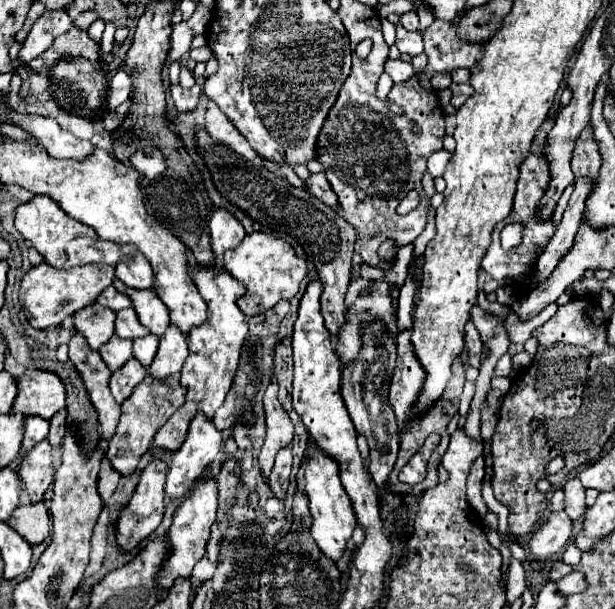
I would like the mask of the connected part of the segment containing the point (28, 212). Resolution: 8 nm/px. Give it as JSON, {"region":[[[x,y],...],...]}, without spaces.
{"region":[[[40,194],[34,196],[30,202],[20,204],[16,208],[16,218],[14,218],[16,230],[44,256],[44,260],[54,266],[54,268],[72,268],[72,266],[84,266],[84,264],[116,264],[124,256],[134,254],[136,246],[134,244],[116,244],[108,240],[100,240],[96,232],[70,218],[50,196]]]}

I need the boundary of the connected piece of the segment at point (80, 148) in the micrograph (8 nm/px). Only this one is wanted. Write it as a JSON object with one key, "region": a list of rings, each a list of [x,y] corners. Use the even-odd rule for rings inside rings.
{"region":[[[6,112],[6,118],[10,124],[24,128],[38,144],[44,146],[44,150],[54,158],[68,158],[82,162],[94,146],[88,140],[78,140],[68,130],[62,130],[54,118],[44,118],[38,114],[22,114],[22,112]]]}

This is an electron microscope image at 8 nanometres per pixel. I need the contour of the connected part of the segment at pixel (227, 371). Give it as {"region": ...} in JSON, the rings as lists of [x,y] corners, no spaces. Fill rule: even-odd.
{"region":[[[188,264],[188,270],[190,270],[192,280],[196,280],[196,286],[204,302],[208,304],[208,318],[204,324],[192,328],[188,334],[190,354],[180,372],[180,382],[188,390],[184,406],[182,406],[182,410],[186,412],[174,412],[174,416],[154,436],[154,444],[166,450],[178,450],[182,446],[182,442],[186,440],[188,424],[198,410],[202,410],[208,418],[212,418],[214,412],[224,404],[224,398],[232,386],[232,380],[240,362],[240,352],[248,334],[246,316],[236,306],[236,300],[244,296],[246,292],[244,284],[232,278],[228,270],[224,270],[224,266],[220,264],[210,264],[210,266]]]}

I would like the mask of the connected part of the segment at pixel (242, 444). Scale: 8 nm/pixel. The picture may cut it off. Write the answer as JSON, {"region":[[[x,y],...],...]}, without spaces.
{"region":[[[242,424],[234,426],[234,440],[236,440],[238,448],[250,448],[252,446],[252,442],[248,440],[248,428]]]}

